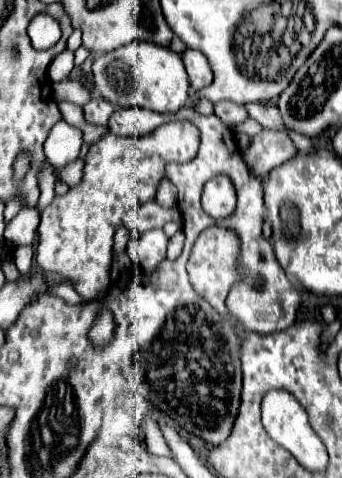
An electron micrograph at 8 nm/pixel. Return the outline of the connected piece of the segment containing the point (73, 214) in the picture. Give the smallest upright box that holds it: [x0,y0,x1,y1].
[36,121,199,301]

